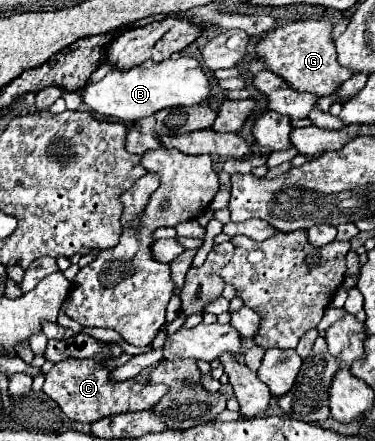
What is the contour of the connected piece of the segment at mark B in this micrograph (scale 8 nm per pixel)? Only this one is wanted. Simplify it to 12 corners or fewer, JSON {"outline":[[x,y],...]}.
{"outline":[[195,57],[109,71],[91,111],[139,121],[211,99]]}

